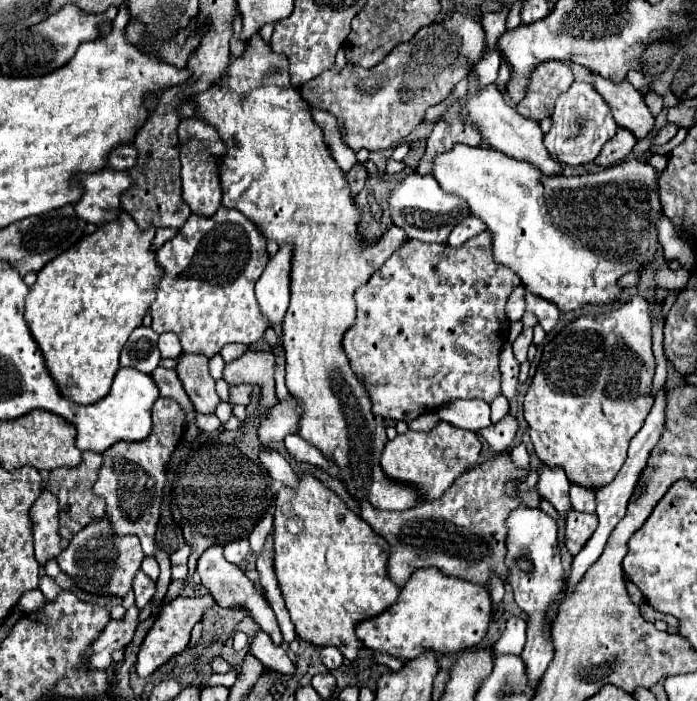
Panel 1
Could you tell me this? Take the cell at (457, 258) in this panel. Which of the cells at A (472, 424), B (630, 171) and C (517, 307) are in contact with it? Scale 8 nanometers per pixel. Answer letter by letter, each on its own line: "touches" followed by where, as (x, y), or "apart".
A: touches (462, 398)
B: touches (498, 262)
C: touches (506, 302)

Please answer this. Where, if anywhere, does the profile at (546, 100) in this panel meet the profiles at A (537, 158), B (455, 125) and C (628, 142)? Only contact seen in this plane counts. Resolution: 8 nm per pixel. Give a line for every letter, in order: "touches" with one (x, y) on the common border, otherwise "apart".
A: touches (523, 115)
B: apart
C: apart

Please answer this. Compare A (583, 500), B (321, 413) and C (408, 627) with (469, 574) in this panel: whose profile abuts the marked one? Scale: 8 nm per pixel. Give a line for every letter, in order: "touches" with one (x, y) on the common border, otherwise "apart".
A: apart
B: touches (388, 510)
C: touches (445, 573)

